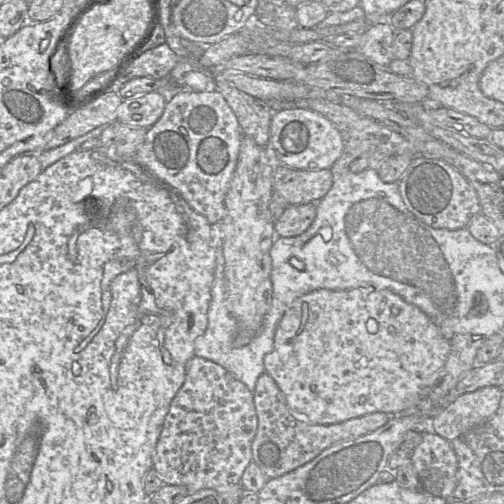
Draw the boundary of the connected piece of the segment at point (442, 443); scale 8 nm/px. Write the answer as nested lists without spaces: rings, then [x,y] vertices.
[[[423,432],[422,441],[413,450],[411,461],[418,473],[422,489],[447,501],[452,500],[457,485],[458,458],[450,441],[434,432]]]

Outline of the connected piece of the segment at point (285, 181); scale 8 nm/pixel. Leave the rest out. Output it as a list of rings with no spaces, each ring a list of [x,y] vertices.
[[[278,166],[274,193],[281,195],[291,206],[319,202],[330,191],[334,180],[331,169],[298,170]]]

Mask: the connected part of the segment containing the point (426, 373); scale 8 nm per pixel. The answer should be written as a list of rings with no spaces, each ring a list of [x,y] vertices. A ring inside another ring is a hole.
[[[361,287],[335,291],[320,289],[297,298],[278,323],[274,336],[274,349],[264,358],[265,373],[270,375],[283,393],[291,413],[304,422],[316,425],[331,425],[358,418],[374,412],[397,415],[414,405],[429,392],[436,375],[444,367],[450,352],[450,340],[446,339],[435,323],[417,306],[406,302],[398,294],[388,289]]]

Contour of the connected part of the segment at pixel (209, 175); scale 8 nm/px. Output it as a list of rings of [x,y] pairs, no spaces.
[[[187,90],[167,102],[161,118],[147,130],[145,140],[133,159],[154,178],[180,195],[191,209],[214,225],[221,222],[225,215],[225,200],[237,167],[241,144],[240,125],[223,95],[217,90]]]

